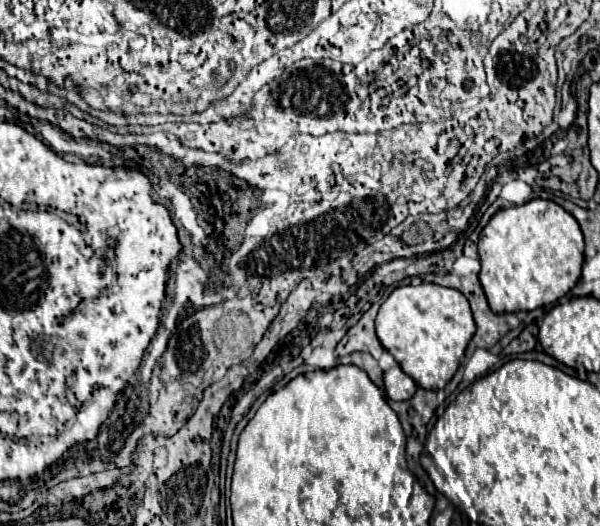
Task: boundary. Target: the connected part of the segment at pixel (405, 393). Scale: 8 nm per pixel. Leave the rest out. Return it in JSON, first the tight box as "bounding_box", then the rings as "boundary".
{"bounding_box":[385,365,417,401],"boundary":[[[395,365],[385,373],[385,391],[393,401],[409,401],[417,391],[417,383]]]}

